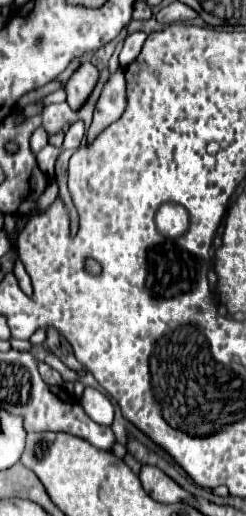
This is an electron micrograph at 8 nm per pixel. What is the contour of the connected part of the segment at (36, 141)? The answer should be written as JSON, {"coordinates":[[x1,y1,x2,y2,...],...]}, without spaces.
{"coordinates":[[39,127,39,129,35,129,33,135,31,135,31,149,33,149,33,153,37,153,37,151,43,149,45,145,47,145,47,131,45,131,43,127]]}

